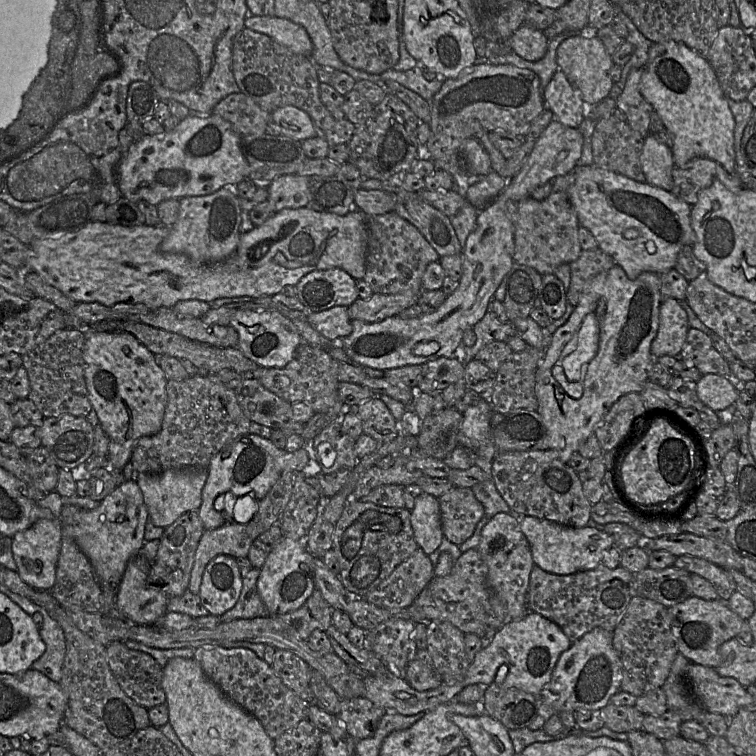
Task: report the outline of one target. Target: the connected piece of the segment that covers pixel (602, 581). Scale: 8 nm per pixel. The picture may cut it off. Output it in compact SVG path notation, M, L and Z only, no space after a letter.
M534 564L530 573L527 593L528 610L536 612L554 622L572 643L595 628L602 628L613 632L632 598L630 584L633 576L633 573L622 566L610 569L600 564L593 570L576 572L569 575L558 575L546 572Z

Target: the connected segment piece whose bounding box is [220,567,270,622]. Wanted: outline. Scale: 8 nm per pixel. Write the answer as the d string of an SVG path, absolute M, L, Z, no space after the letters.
M256 567L250 569L241 568L241 574L243 587L239 599L234 607L220 616L221 622L235 619L253 619L270 615L257 589L260 569Z

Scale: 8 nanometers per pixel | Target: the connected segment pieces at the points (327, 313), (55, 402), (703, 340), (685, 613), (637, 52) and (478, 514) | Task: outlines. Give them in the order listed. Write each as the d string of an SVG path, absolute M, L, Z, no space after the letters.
M334 306L323 311L307 313L306 321L333 342L341 341L352 332L352 320L345 306Z
M65 328L56 331L42 344L22 356L32 401L44 418L73 415L85 417L93 409L84 378L83 349L85 333L82 329Z
M689 328L680 358L696 367L702 375L717 374L737 382L730 364L715 349L710 336L698 329Z
M691 596L669 609L670 623L679 654L691 663L716 669L721 664L720 646L734 638L744 629L745 620L733 612L727 603L719 598L704 600Z
M618 6L616 8L616 15L618 15L627 27L627 39L634 47L633 55L630 61L622 67L621 78L617 84L613 84L610 91L611 98L616 99L621 93L626 82L629 72L632 69L643 69L649 58L649 49L653 42L646 38L632 22L630 17L624 13Z
M454 486L438 498L444 536L457 546L469 539L484 516L471 488Z

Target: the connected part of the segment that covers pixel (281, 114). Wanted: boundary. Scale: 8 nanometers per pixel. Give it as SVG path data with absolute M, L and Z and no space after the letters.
M287 105L270 113L272 122L279 125L291 138L302 142L305 139L321 135L315 128L310 116L303 110Z

